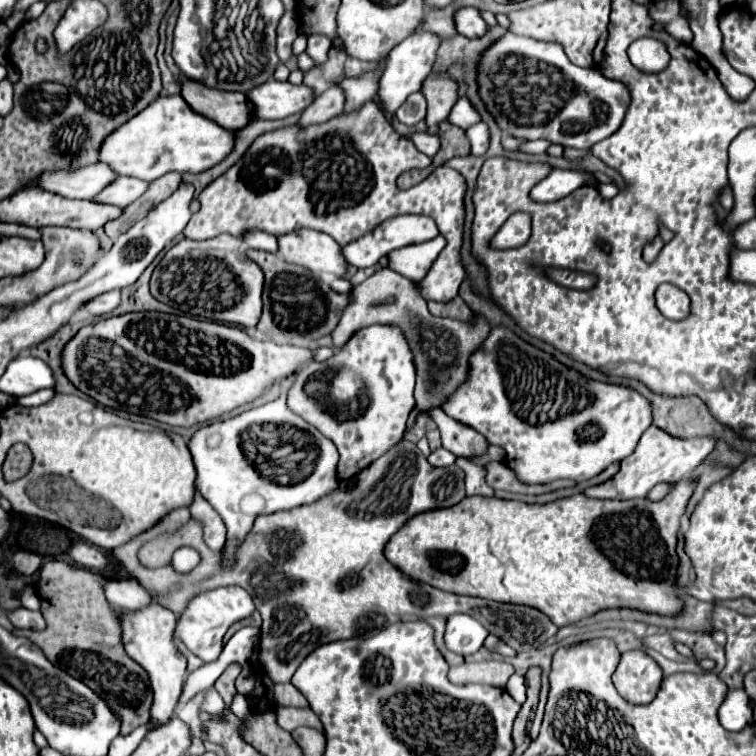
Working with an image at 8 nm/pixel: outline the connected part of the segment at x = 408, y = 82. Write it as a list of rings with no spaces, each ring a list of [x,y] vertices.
[[[420,31],[420,33],[414,33],[414,35],[406,37],[404,41],[400,41],[390,51],[384,75],[380,79],[380,89],[378,89],[378,95],[380,95],[382,103],[384,103],[384,109],[390,115],[408,99],[408,95],[420,91],[424,79],[428,77],[428,73],[432,71],[432,67],[436,63],[436,51],[438,51],[438,47],[440,47],[440,37],[436,33]]]

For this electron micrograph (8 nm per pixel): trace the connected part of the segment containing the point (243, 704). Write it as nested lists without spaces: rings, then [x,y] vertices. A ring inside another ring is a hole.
[[[240,693],[234,695],[230,709],[232,709],[232,713],[242,721],[245,721],[246,717],[251,712],[244,695],[240,695]]]

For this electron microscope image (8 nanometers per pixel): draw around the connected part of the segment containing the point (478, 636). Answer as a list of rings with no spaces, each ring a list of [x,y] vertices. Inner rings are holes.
[[[456,613],[456,615],[450,615],[446,621],[444,641],[446,641],[446,647],[454,653],[460,653],[464,657],[472,655],[482,647],[486,637],[488,637],[488,631],[470,615]]]

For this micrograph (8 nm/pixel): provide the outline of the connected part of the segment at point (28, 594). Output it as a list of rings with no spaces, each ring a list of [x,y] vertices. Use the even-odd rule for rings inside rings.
[[[24,587],[20,591],[20,603],[26,607],[26,609],[40,609],[40,601],[36,597],[34,591],[30,591],[30,587]]]

